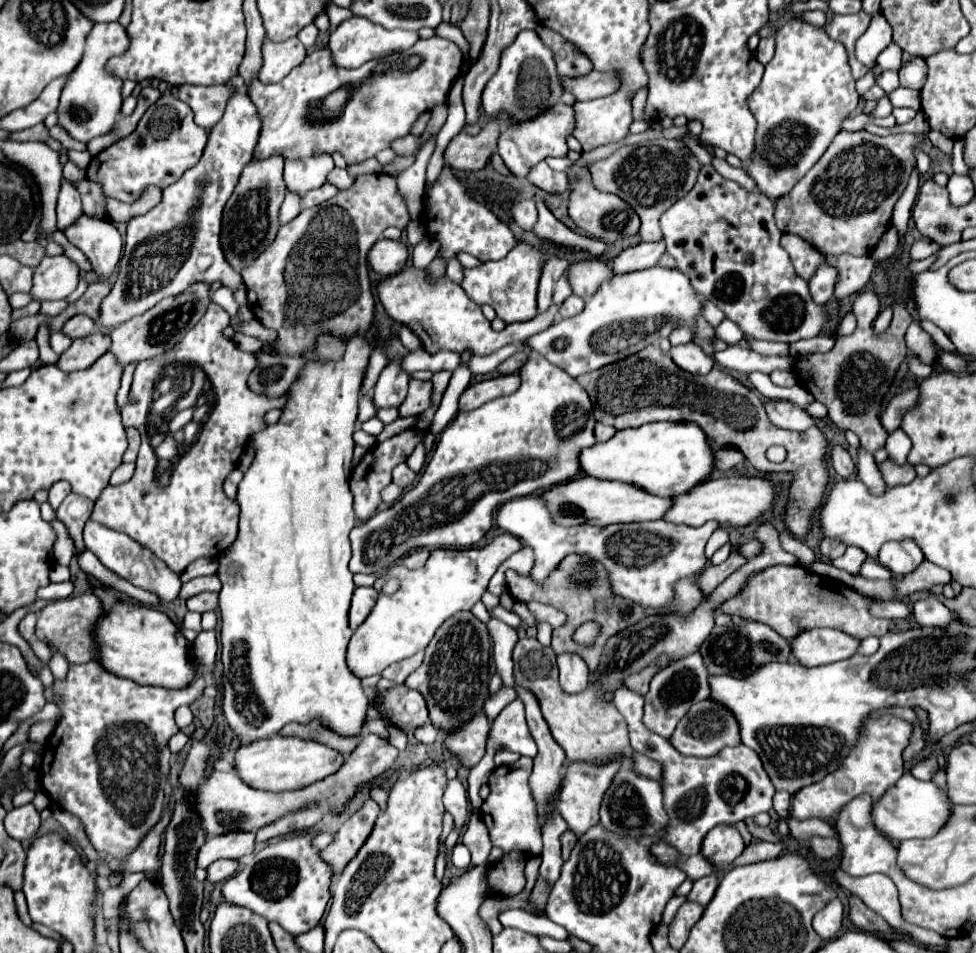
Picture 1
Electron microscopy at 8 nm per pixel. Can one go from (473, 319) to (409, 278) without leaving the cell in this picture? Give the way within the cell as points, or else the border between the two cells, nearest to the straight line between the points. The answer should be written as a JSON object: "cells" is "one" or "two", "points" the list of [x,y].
{"cells":"one","points":[[471,318]]}

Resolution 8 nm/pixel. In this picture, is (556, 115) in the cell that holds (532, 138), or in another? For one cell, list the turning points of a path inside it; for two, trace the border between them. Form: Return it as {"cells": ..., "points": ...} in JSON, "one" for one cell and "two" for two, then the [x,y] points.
{"cells":"one","points":[[547,131]]}

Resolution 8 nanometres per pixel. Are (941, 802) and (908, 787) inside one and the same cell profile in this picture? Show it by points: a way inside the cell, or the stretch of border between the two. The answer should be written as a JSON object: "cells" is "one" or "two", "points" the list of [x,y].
{"cells":"one","points":[[925,796]]}

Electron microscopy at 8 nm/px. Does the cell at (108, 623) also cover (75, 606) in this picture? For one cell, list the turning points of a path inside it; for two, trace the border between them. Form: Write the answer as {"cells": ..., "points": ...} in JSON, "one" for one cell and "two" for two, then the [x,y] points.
{"cells":"two","points":[[95,662],[98,658],[98,649],[96,649],[95,644],[95,624],[106,609]]}

